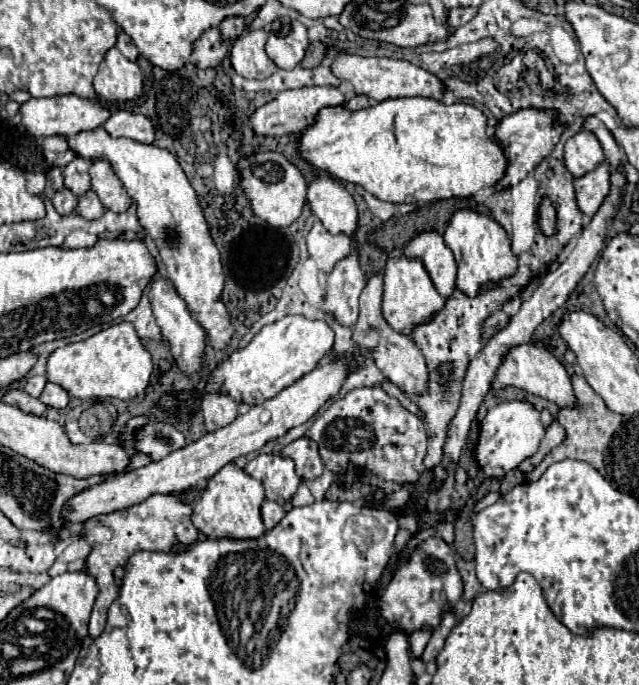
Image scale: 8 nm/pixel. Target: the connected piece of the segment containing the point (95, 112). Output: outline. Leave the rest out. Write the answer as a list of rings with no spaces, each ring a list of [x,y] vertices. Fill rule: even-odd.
[[[55,96],[55,98],[31,98],[29,102],[25,102],[21,106],[22,127],[29,133],[33,134],[33,138],[37,144],[49,136],[75,136],[77,132],[91,132],[97,130],[99,126],[105,124],[105,120],[111,116],[113,112],[103,106],[99,100],[85,100],[81,96]]]

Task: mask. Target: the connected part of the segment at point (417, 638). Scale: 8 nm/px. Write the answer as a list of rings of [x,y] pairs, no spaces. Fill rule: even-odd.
[[[415,630],[413,634],[409,634],[409,646],[411,646],[411,652],[415,658],[421,658],[429,638],[431,638],[431,632],[425,632],[425,630]]]

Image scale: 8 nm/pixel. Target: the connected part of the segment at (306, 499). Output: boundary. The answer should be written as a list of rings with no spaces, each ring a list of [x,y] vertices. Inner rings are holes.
[[[299,484],[299,488],[297,488],[295,496],[291,498],[291,502],[293,502],[293,506],[305,506],[305,504],[313,502],[313,496],[311,496],[311,492],[305,484]]]

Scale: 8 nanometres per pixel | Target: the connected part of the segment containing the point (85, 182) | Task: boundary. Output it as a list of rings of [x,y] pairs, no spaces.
[[[77,156],[71,164],[65,166],[63,176],[65,176],[65,186],[75,194],[83,196],[87,190],[91,190],[91,176],[89,176],[89,166],[91,162]]]

